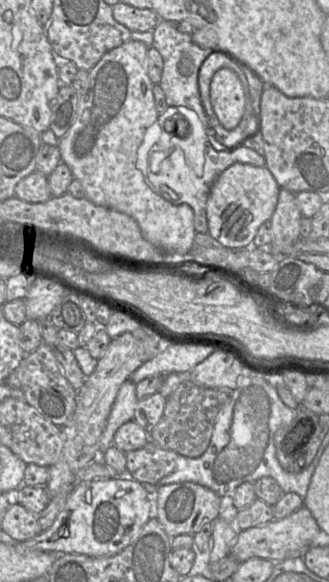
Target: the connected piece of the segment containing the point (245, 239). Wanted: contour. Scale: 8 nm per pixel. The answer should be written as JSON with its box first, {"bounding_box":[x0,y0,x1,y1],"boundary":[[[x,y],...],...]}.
{"bounding_box":[206,163,280,250],"boundary":[[[243,163],[231,165],[210,188],[206,203],[208,234],[226,248],[242,250],[252,247],[258,229],[273,215],[280,189],[266,166]]]}

